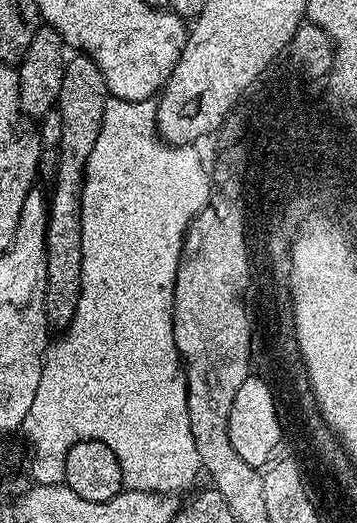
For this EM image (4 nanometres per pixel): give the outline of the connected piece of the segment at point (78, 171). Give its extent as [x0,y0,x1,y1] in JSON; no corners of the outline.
[44,52,112,331]

